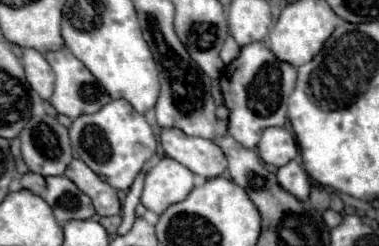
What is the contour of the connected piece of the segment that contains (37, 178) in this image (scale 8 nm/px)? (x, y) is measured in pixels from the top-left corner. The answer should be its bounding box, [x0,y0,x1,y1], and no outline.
[21,172,45,194]

